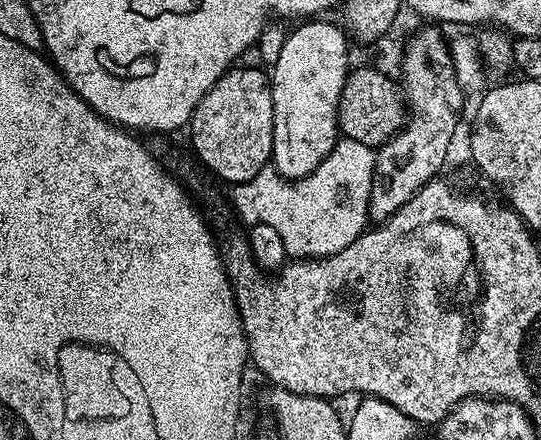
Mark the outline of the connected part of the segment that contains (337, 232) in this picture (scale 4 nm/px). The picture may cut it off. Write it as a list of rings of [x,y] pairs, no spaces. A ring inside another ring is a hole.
[[[339,137],[317,168],[308,177],[296,182],[298,194],[306,194],[306,206],[310,206],[310,214],[314,214],[314,222],[310,222],[310,226],[314,226],[314,234],[306,234],[306,226],[298,226],[298,234],[302,234],[302,238],[298,238],[298,250],[310,250],[307,258],[324,258],[338,253],[348,248],[367,229],[367,208],[370,200],[374,159],[375,151],[371,147],[351,138]]]

